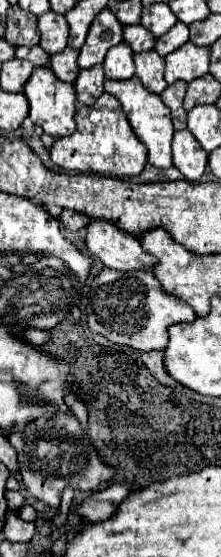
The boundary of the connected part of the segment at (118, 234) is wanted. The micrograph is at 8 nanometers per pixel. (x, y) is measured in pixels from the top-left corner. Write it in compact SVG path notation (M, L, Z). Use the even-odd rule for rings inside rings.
M91 219L85 227L85 245L89 253L109 269L131 271L143 269L151 271L155 257L151 257L139 243L137 237L131 237L117 229L115 223L107 219Z

